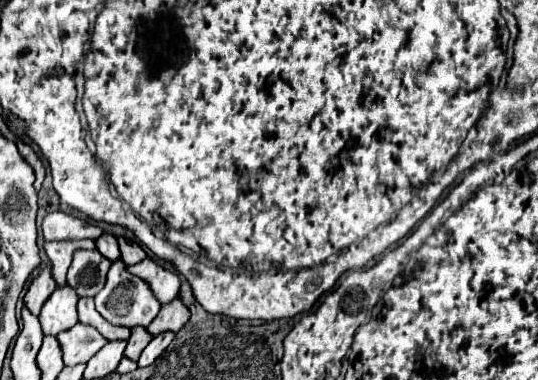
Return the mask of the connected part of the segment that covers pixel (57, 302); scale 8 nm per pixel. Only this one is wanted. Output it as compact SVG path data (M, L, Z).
M69 284L57 286L53 294L45 300L41 312L39 312L39 322L43 328L43 334L53 334L57 336L59 330L67 330L77 322L77 294Z

